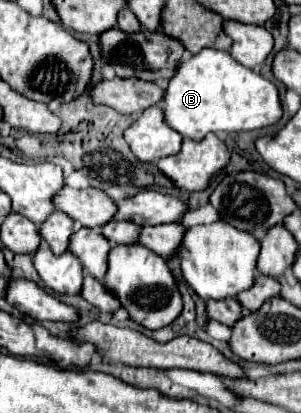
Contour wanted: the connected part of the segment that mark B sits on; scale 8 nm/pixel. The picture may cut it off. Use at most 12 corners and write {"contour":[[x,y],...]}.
{"contour":[[226,50],[184,56],[164,120],[184,138],[260,130],[276,86]]}

